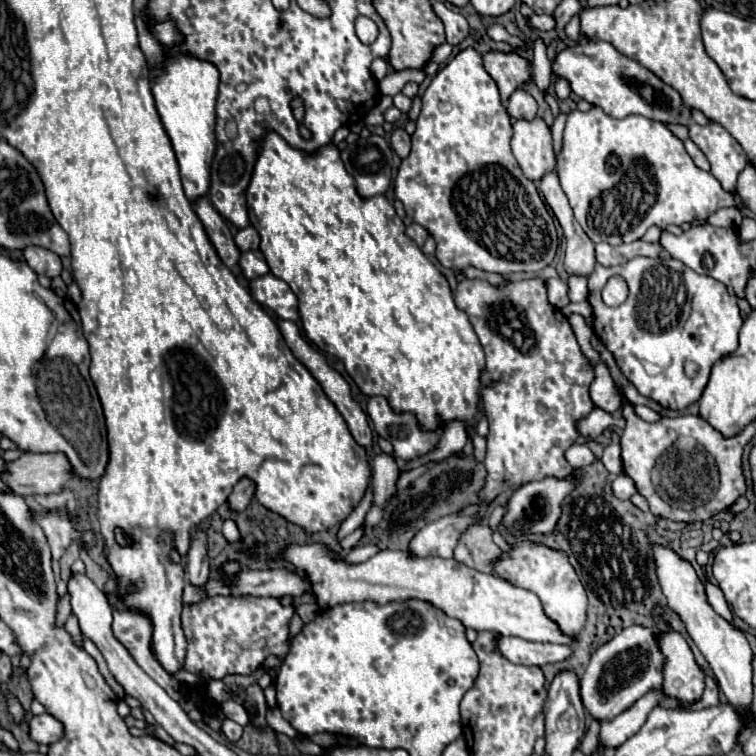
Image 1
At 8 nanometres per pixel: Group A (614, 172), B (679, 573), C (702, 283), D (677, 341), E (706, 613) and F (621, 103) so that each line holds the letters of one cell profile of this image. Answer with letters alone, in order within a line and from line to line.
A
B E
C D
F

